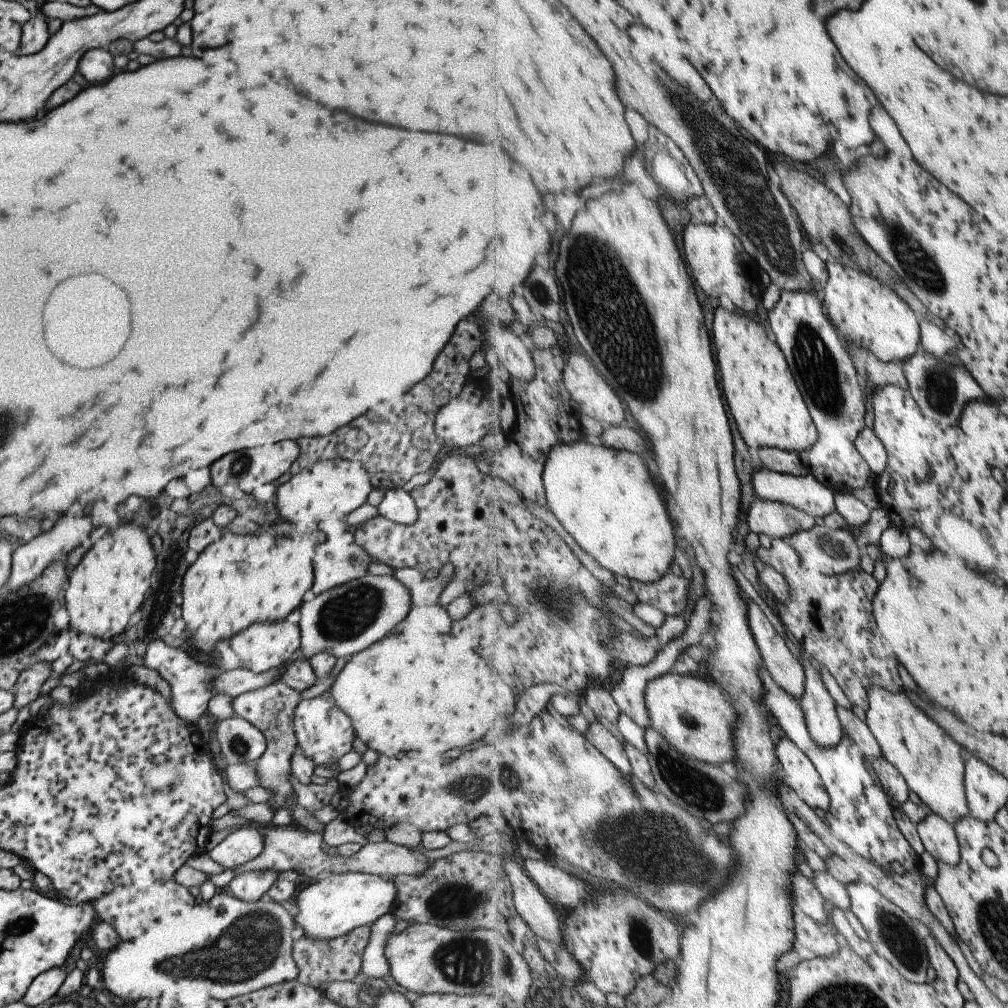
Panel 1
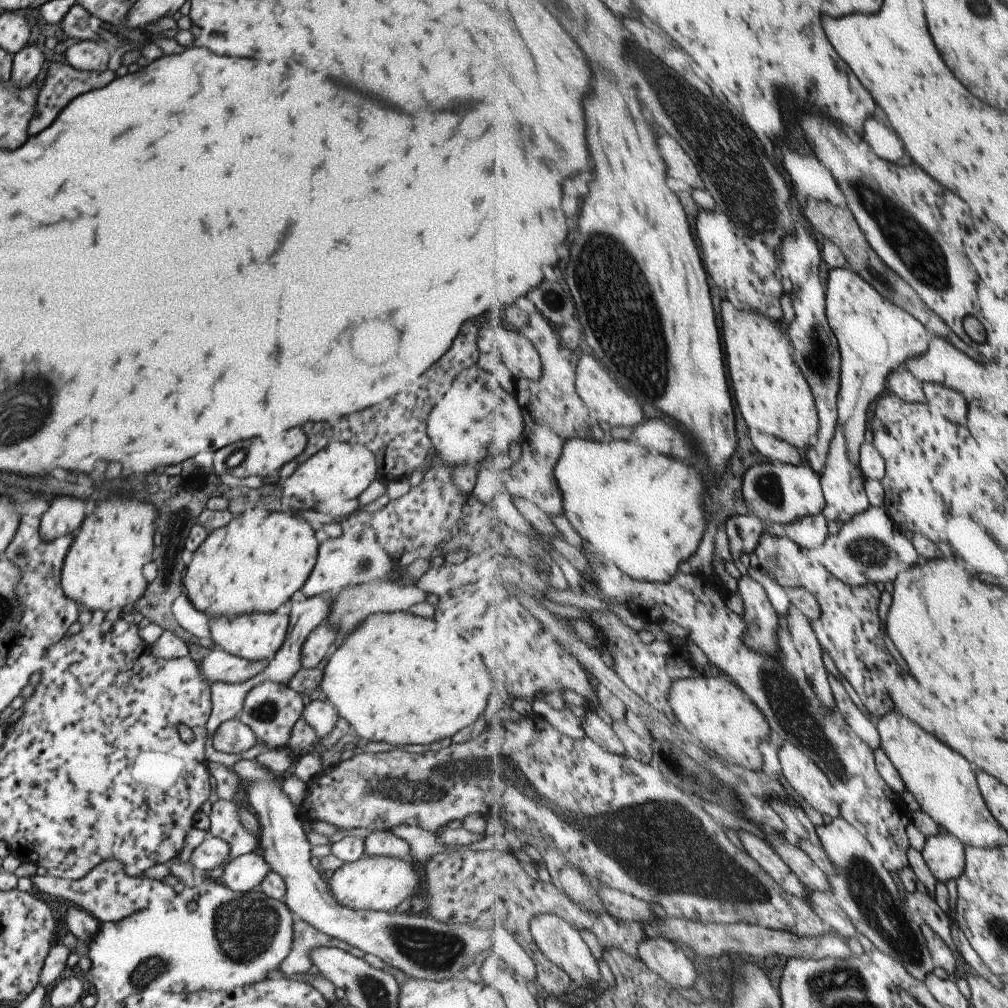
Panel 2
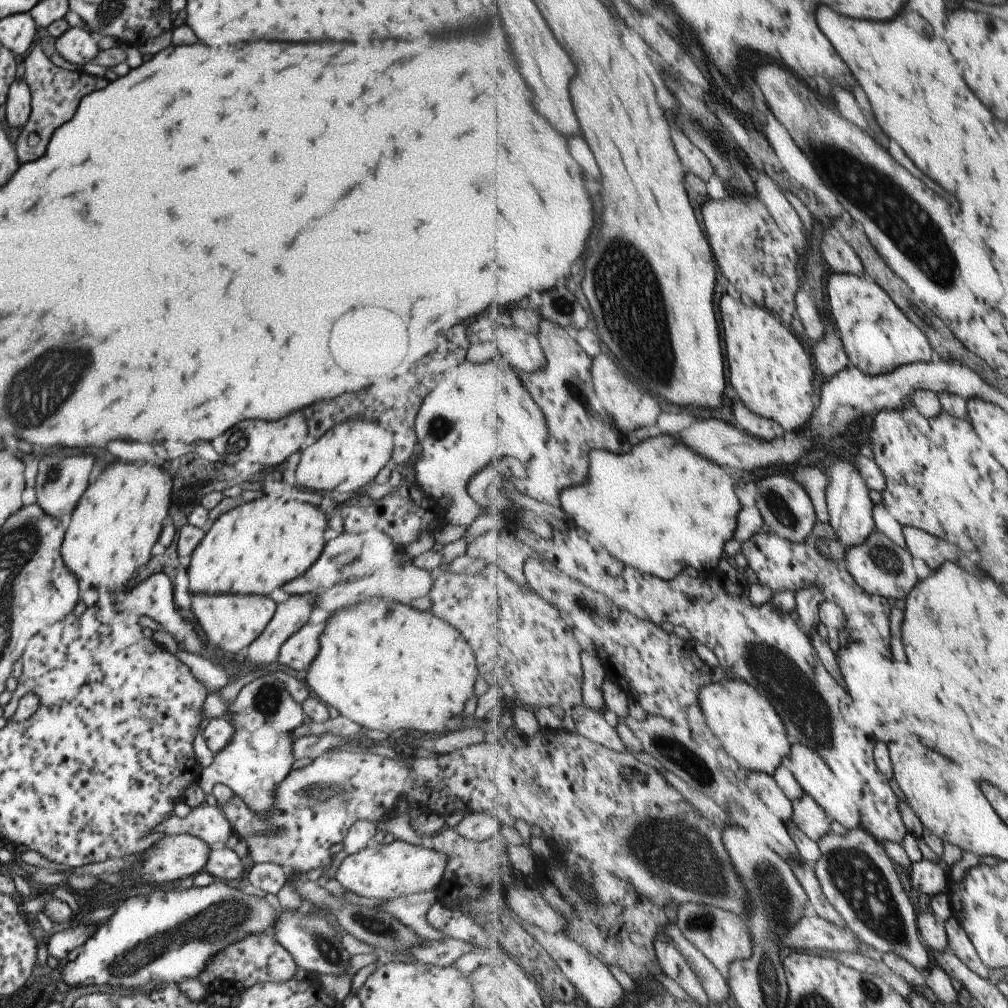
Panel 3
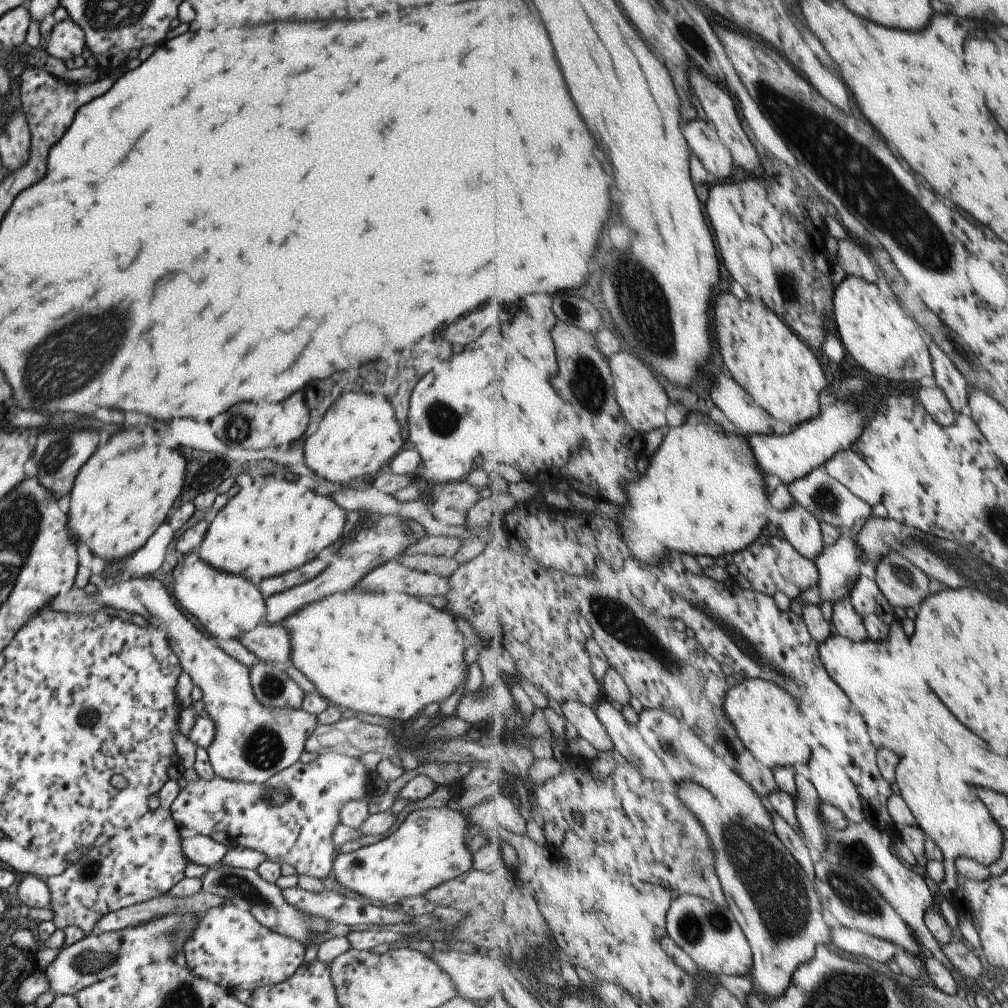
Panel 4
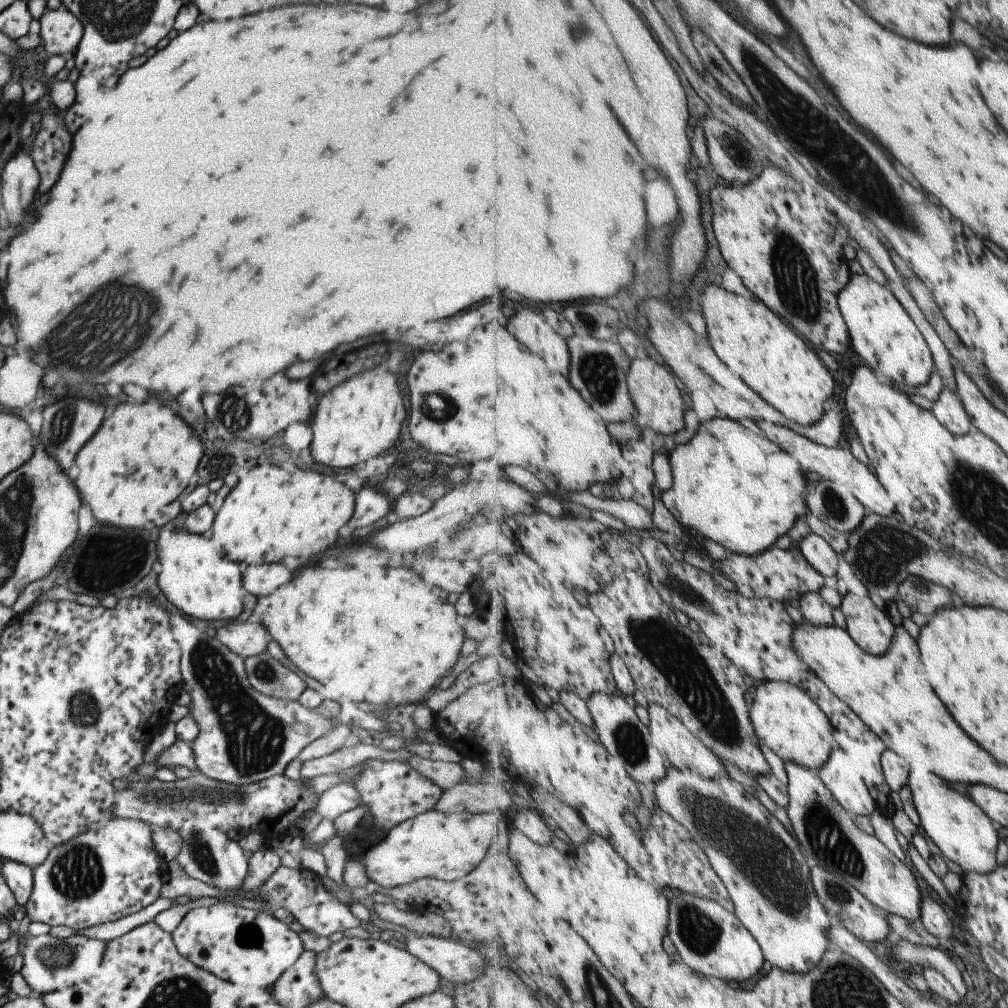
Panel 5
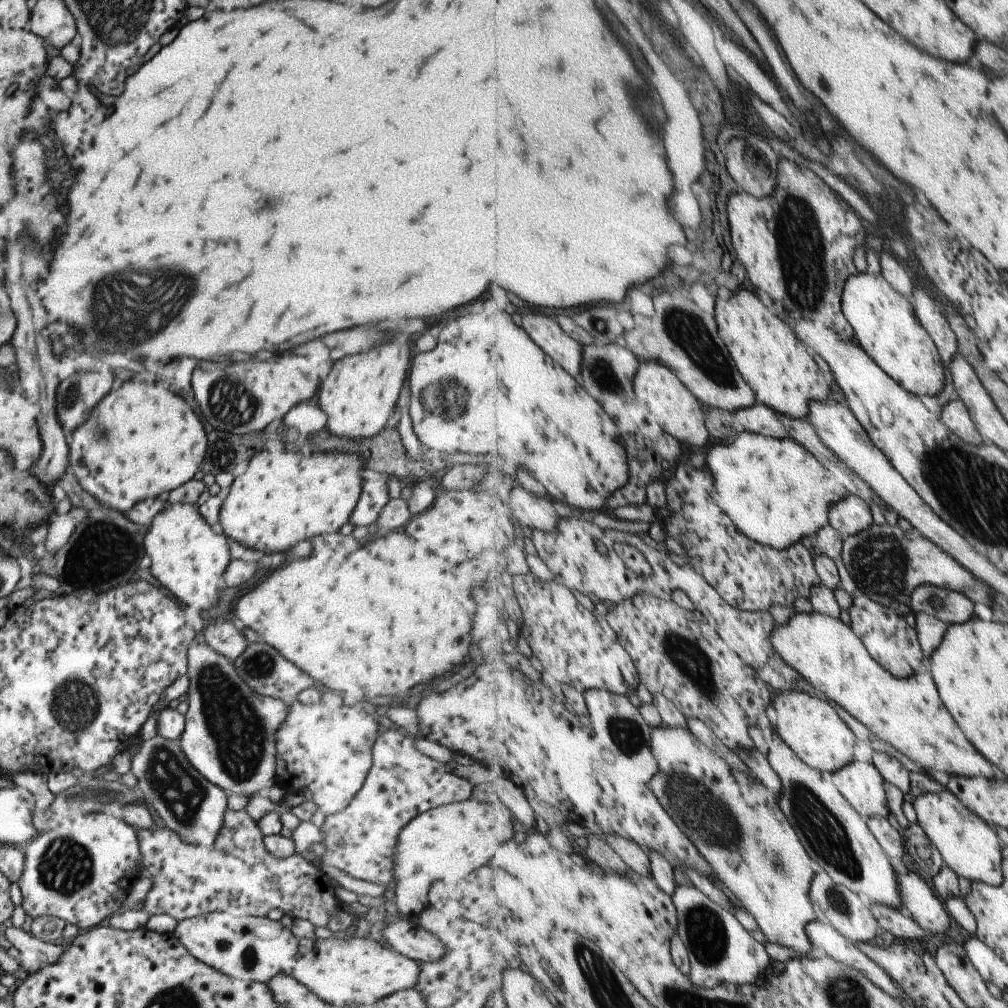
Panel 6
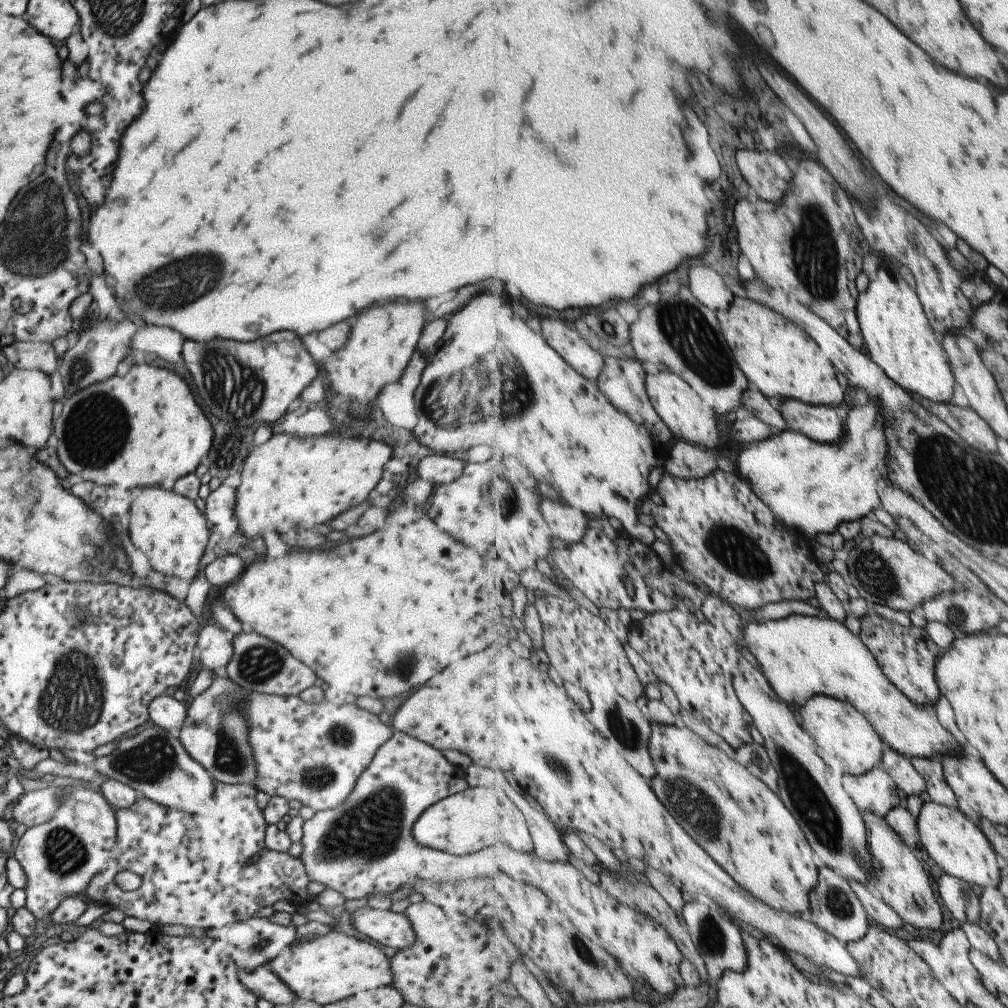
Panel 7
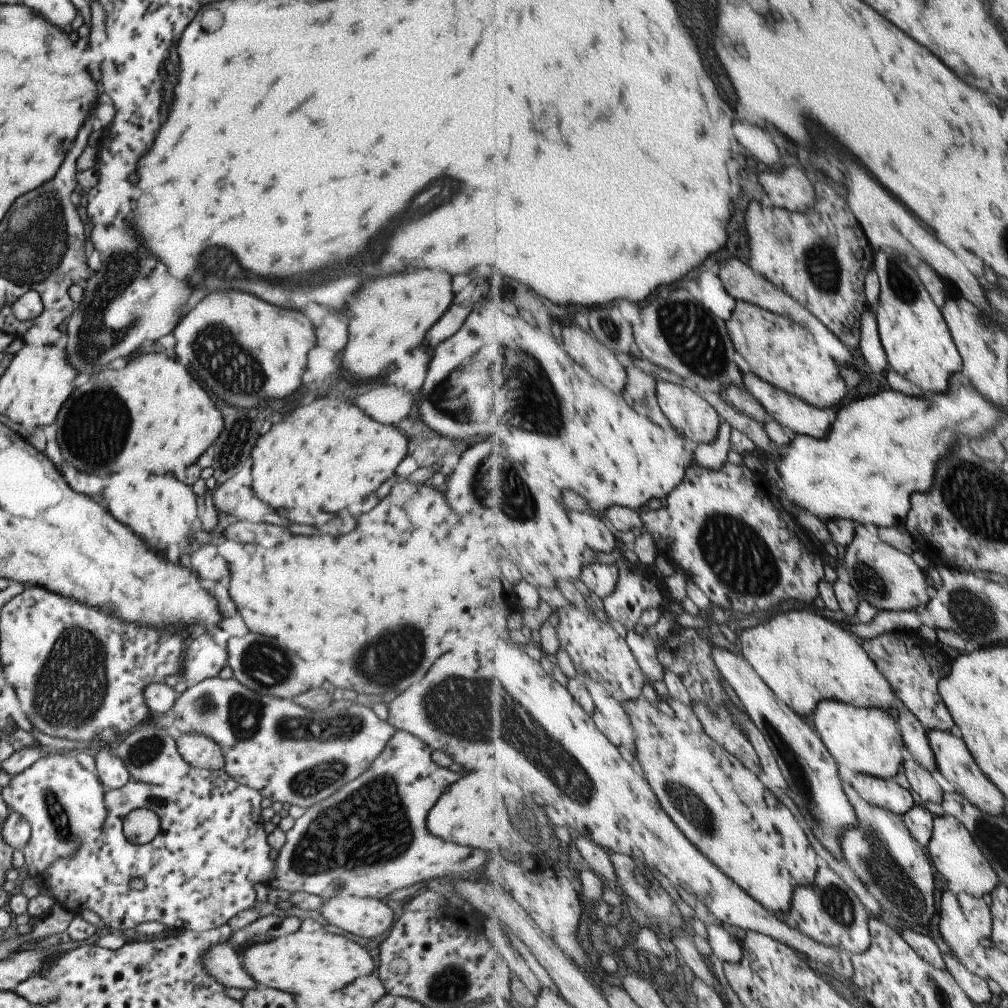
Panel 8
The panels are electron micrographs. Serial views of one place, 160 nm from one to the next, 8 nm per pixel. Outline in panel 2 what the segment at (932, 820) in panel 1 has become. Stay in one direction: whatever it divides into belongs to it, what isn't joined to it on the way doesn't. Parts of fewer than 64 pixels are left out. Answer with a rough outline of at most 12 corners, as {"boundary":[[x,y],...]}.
{"boundary":[[951,833],[929,837],[923,849],[928,875],[957,881],[967,845]]}

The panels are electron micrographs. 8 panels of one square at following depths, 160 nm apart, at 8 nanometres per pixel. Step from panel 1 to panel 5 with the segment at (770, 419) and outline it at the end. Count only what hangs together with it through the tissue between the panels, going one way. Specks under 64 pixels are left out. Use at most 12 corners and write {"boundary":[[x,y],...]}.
{"boundary":[[703,294],[719,358],[793,423],[825,414],[835,382],[769,306]]}

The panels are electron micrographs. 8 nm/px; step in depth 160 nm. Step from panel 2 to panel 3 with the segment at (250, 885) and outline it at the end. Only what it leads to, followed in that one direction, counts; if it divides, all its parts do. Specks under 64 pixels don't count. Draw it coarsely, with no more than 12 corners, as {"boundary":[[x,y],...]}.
{"boundary":[[229,847],[209,849],[203,871],[228,884],[239,881],[249,862]]}

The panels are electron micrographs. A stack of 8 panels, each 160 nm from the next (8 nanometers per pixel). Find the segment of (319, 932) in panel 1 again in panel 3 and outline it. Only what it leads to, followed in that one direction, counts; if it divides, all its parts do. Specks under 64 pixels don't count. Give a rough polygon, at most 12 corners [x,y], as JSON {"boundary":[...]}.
{"boundary":[[393,839],[341,856],[347,892],[382,901],[438,890],[441,851]]}

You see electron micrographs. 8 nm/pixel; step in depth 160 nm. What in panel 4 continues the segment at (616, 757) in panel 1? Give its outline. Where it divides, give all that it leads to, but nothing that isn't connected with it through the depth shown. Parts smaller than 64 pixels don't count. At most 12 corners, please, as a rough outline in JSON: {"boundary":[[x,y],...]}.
{"boundary":[[562,704],[567,721],[594,748],[611,752],[615,744],[595,707]]}

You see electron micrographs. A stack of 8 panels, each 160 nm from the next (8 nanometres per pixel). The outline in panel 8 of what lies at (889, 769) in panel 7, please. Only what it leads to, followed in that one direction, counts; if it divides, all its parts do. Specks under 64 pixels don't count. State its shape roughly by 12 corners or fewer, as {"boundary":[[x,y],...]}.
{"boundary":[[907,752],[904,764],[911,788],[939,803],[946,793],[928,768]]}

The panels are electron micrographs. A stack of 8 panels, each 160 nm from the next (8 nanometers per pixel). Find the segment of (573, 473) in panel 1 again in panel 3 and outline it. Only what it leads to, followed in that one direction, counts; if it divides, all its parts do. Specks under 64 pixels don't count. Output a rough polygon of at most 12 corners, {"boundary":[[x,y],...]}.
{"boundary":[[671,434],[595,448],[563,510],[626,565],[717,570],[737,480]]}

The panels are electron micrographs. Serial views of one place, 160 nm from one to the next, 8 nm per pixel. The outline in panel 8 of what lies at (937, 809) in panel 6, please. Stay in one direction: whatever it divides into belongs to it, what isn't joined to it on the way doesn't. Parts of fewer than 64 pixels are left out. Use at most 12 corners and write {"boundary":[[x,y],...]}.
{"boundary":[[956,816],[934,818],[927,847],[951,891],[991,897],[1001,883]]}

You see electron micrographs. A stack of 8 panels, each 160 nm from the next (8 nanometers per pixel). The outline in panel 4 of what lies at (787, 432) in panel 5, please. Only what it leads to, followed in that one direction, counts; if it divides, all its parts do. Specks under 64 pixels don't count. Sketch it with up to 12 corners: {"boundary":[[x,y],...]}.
{"boundary":[[855,448],[824,468],[871,507],[883,483]]}

